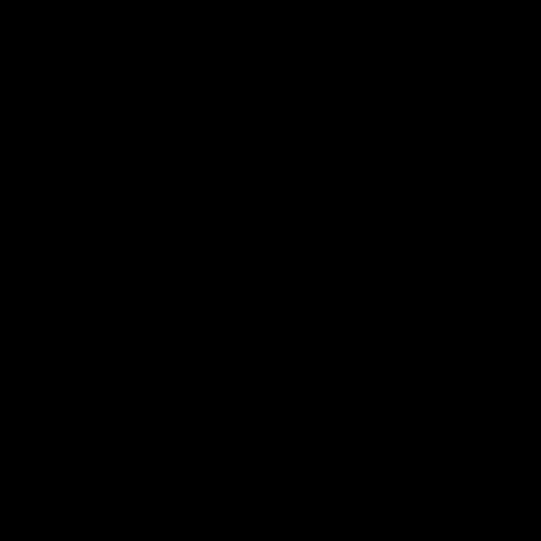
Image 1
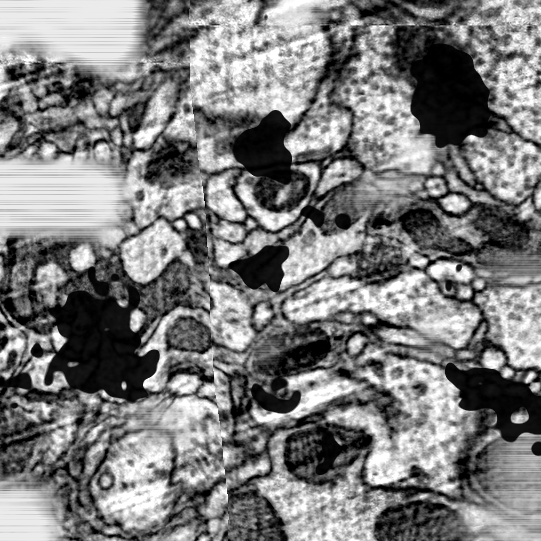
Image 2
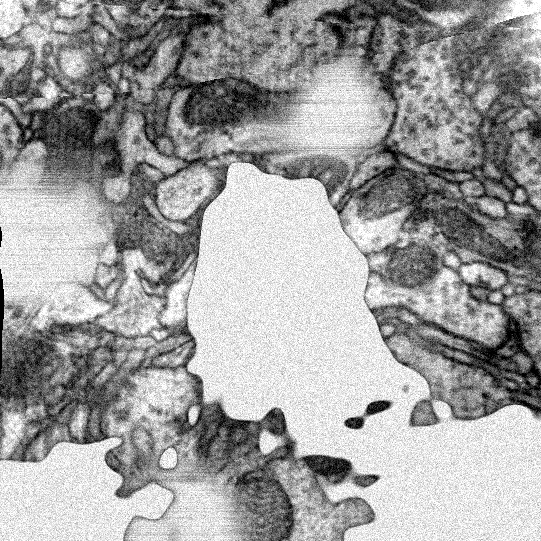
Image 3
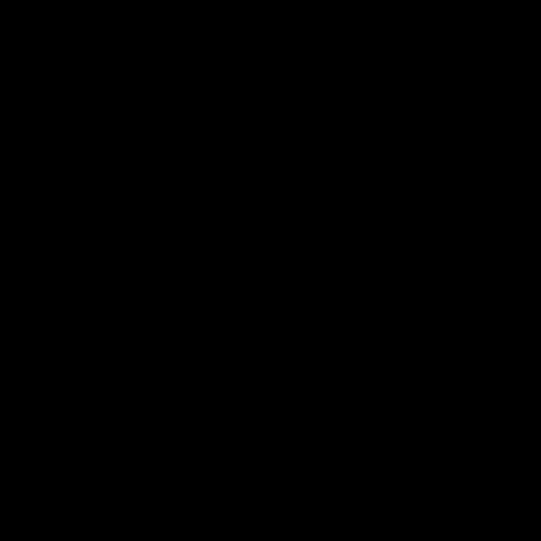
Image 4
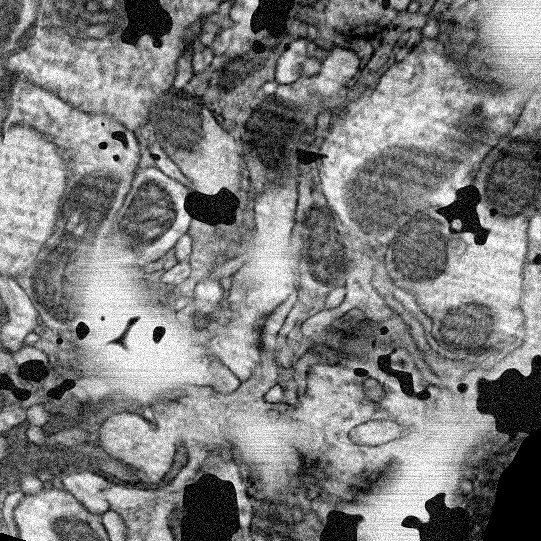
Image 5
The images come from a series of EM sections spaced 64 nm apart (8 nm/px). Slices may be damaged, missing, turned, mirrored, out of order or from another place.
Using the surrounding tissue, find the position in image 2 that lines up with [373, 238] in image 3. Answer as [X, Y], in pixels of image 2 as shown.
[338, 246]

